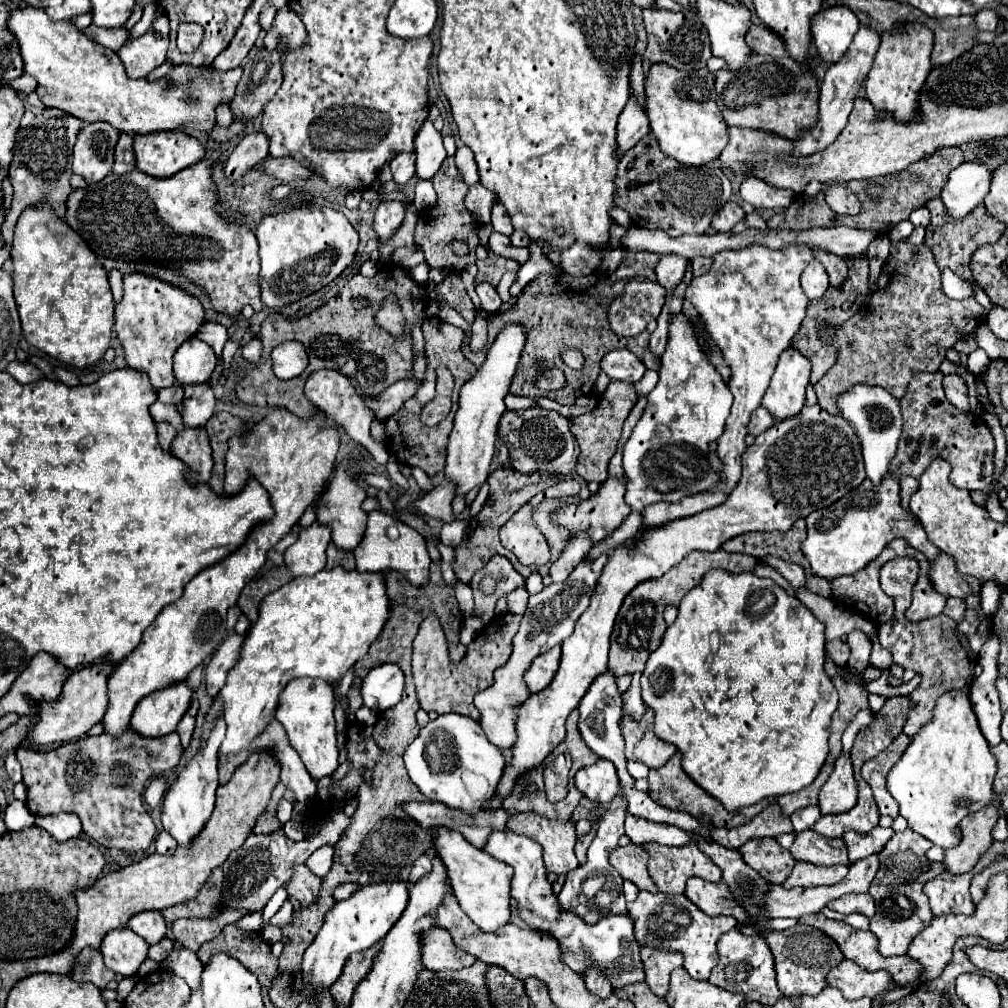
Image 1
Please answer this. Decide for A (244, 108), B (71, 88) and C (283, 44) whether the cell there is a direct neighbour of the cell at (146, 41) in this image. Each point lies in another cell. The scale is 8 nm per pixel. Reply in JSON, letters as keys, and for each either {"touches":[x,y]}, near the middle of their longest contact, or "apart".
{"A":"apart","B":{"touches":[125,69]},"C":"apart"}

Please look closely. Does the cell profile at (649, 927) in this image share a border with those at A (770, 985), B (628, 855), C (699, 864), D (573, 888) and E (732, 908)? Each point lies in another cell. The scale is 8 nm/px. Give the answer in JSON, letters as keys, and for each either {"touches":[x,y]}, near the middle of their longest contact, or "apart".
{"A":{"touches":[717,950]},"B":{"touches":[649,890]},"C":{"touches":[670,893]},"D":{"touches":[627,909]},"E":{"touches":[710,914]}}

